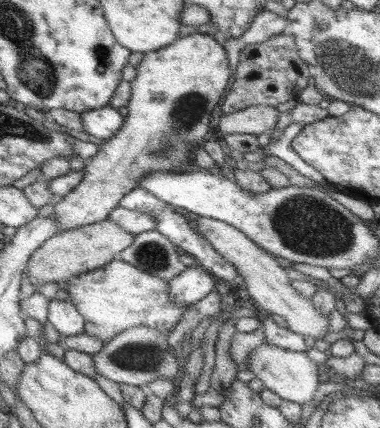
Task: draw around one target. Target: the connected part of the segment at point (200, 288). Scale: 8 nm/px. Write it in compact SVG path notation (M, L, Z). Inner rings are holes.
M201 266L188 267L176 275L169 284L169 296L175 304L189 307L213 291L216 279Z

